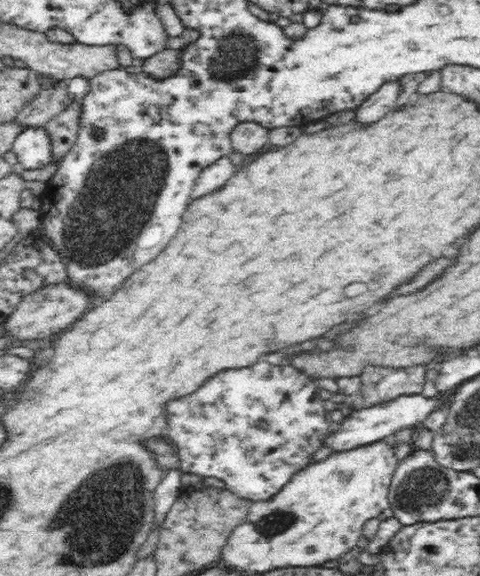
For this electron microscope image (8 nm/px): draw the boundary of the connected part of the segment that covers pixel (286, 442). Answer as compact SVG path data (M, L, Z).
M258 361L256 365L246 367L246 369L226 369L226 371L216 373L214 377L207 379L206 383L202 383L198 387L198 391L162 403L162 411L165 413L166 419L166 427L163 433L172 443L179 445L179 449L181 449L182 467L180 467L180 471L182 473L192 473L192 475L200 475L200 477L220 479L220 481L226 483L226 489L235 495L254 503L264 502L281 493L282 489L285 489L286 485L289 485L296 473L301 473L302 469L310 468L314 464L316 451L332 435L333 428L328 423L328 412L324 408L324 401L319 396L319 389L311 379L308 379L305 375L302 377L299 371L296 371L293 367L286 367L286 365L284 367L278 367L277 365L270 367L268 363Z

